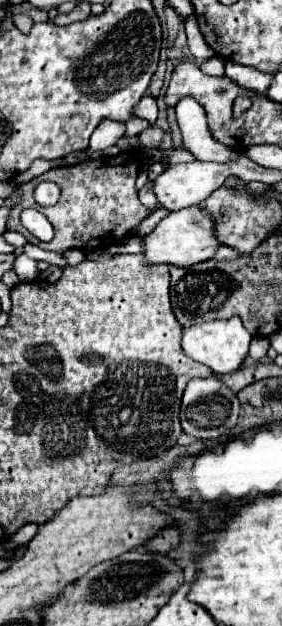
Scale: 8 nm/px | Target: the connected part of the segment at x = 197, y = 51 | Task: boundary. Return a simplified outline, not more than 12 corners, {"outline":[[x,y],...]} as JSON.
{"outline":[[188,17],[186,37],[192,55],[198,61],[214,56],[198,29],[196,17]]}

